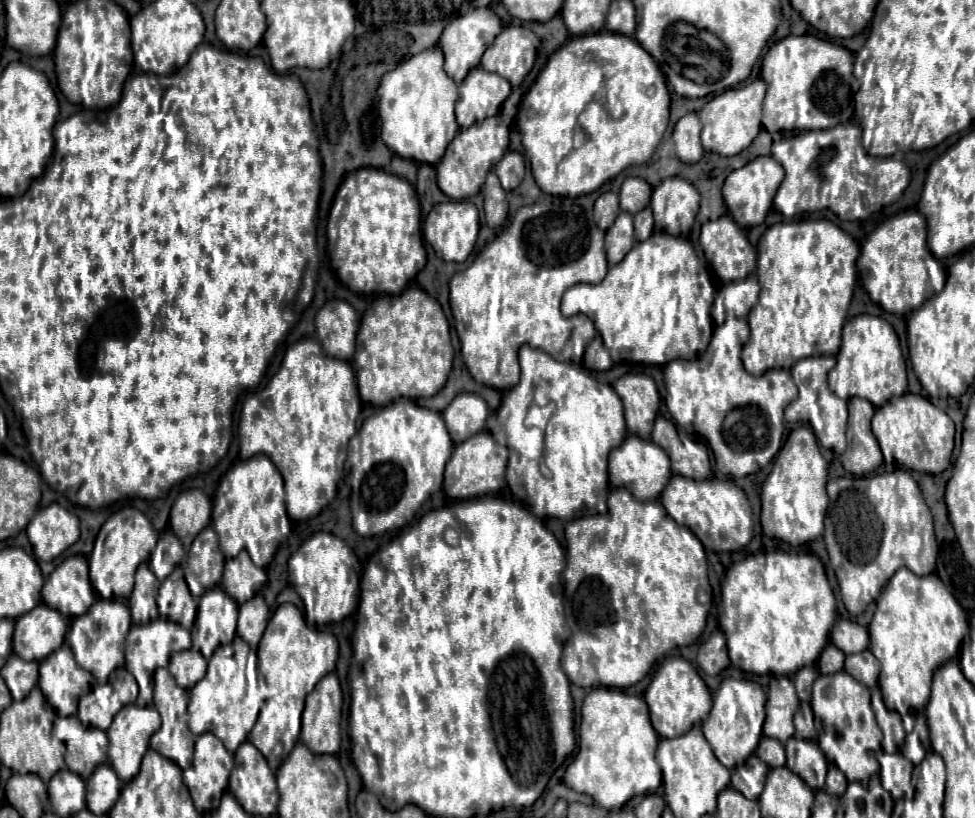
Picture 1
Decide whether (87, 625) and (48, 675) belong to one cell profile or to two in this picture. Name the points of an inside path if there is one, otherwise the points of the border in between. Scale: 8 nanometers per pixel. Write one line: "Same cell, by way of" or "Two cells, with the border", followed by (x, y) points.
Two cells, with the border (67, 642), (73, 650), (75, 661), (78, 661), (78, 664), (83, 669), (86, 669), (93, 675), (95, 683)

